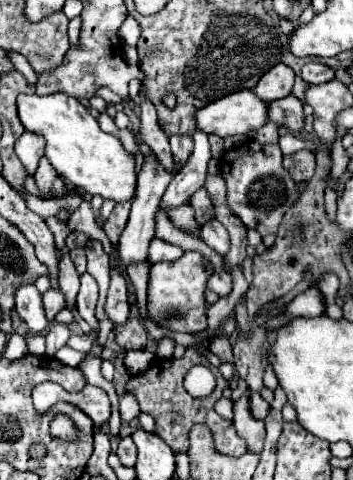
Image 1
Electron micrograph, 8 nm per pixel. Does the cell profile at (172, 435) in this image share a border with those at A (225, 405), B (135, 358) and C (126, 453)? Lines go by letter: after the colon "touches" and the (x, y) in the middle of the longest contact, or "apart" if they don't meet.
A: touches (217, 412)
B: touches (145, 369)
C: apart

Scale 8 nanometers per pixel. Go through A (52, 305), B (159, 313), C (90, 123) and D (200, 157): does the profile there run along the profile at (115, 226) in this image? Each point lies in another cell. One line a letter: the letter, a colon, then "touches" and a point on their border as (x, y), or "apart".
A: apart
B: apart
C: touches (126, 200)
D: apart

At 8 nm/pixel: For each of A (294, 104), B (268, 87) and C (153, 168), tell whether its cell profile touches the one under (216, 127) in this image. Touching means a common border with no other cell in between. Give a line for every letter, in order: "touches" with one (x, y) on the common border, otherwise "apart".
A: touches (268, 112)
B: touches (259, 97)
C: apart

